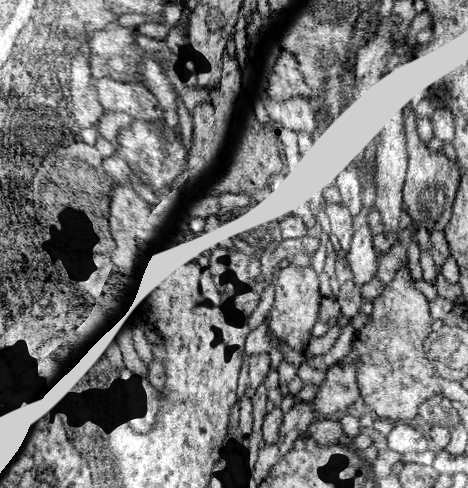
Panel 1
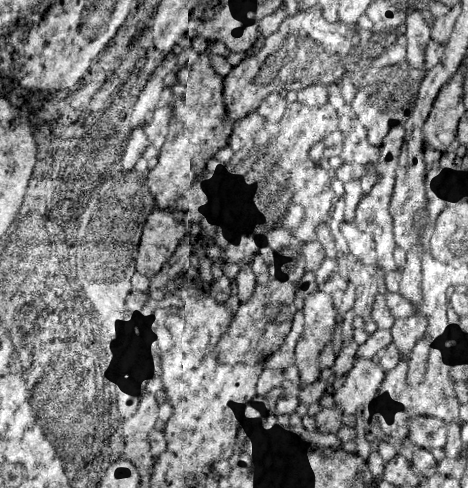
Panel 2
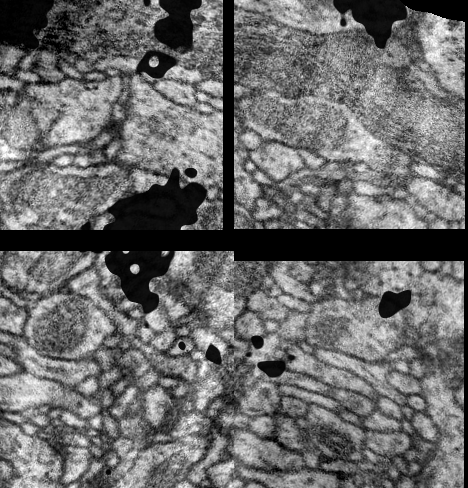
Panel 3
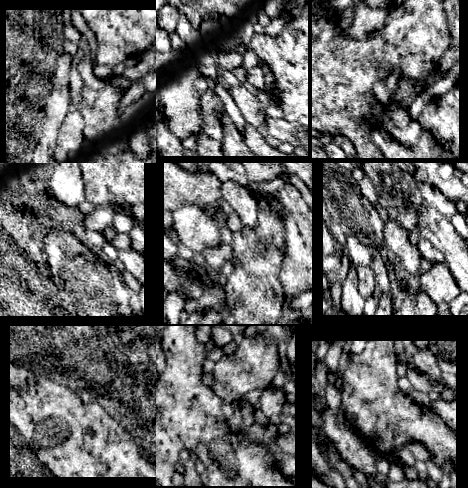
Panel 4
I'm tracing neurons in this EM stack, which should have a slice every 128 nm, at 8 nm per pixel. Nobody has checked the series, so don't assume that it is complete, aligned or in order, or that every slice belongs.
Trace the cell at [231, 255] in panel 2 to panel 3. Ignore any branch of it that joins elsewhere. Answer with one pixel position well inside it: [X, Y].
[304, 272]

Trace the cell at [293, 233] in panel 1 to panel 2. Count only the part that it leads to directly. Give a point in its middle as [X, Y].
[314, 254]

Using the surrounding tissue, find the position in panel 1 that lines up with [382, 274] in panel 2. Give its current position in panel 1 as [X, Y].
[356, 240]

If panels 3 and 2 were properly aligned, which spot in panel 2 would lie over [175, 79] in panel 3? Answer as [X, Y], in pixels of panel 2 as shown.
[135, 129]

